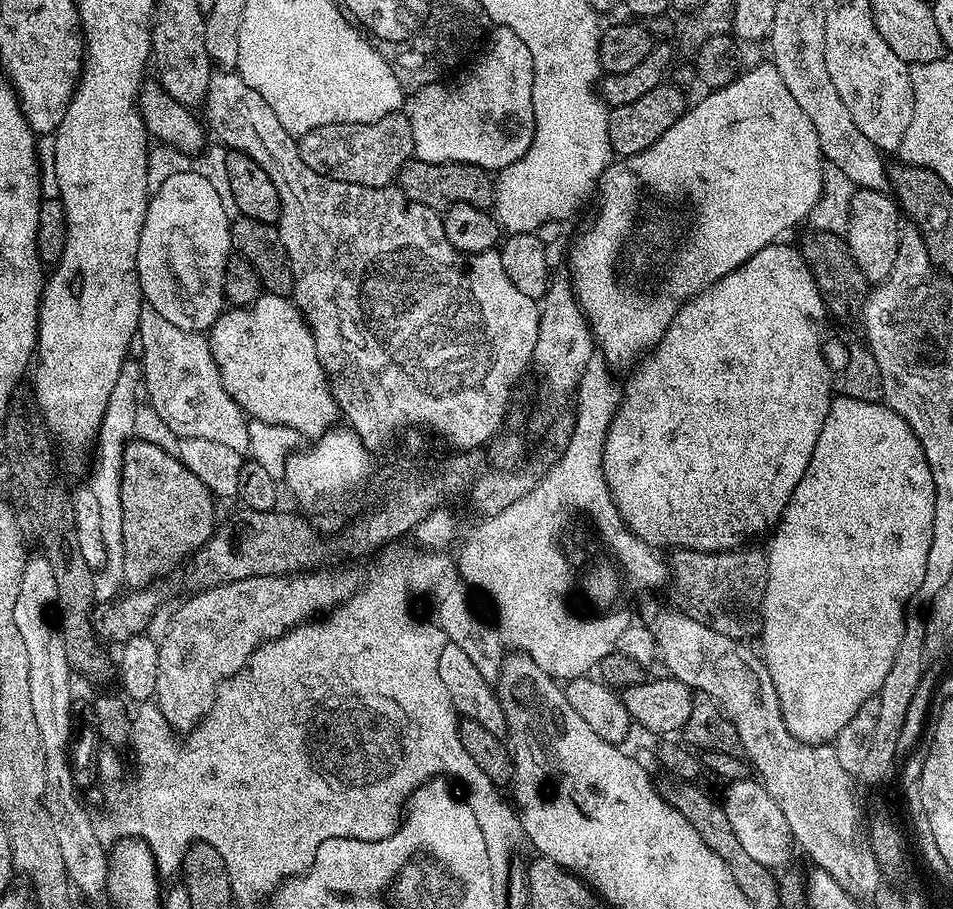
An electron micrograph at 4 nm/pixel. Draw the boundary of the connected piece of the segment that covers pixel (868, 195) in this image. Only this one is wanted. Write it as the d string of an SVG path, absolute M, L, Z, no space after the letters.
M857 188L848 211L848 249L854 254L854 262L866 274L873 285L881 284L894 270L894 258L898 254L898 242L902 227L902 212L891 195L869 188Z

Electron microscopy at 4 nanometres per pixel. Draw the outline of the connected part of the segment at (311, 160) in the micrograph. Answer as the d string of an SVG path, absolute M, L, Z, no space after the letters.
M403 111L392 112L373 124L327 124L299 137L300 157L314 174L358 186L387 188L407 160L414 156L414 134Z

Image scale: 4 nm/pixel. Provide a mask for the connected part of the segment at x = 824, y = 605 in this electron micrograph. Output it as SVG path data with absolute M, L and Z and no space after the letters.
M837 395L828 405L826 422L822 422L822 434L818 434L818 442L808 459L802 482L798 482L798 486L792 492L790 502L780 515L779 524L771 533L772 545L767 545L766 548L768 581L764 591L758 643L764 647L762 659L774 682L774 690L778 690L786 730L790 730L790 734L794 734L794 738L798 738L803 744L835 741L838 730L842 730L842 726L846 726L846 722L854 718L858 706L862 706L862 702L866 702L879 692L886 673L890 671L890 666L894 664L894 658L900 649L906 616L868 616L868 606L902 606L905 609L909 607L926 574L926 554L930 552L935 501L934 478L930 474L930 466L926 462L922 446L912 433L912 427L883 402L862 402L858 398Z

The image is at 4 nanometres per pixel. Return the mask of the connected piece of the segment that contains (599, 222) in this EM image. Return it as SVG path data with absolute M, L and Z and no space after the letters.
M770 62L764 64L756 64L752 69L741 71L736 79L730 81L725 88L718 88L709 91L708 96L704 96L696 105L689 107L682 118L678 118L678 122L674 122L674 126L670 126L670 130L666 130L666 134L662 134L662 138L658 138L658 142L654 142L654 146L650 146L646 150L642 150L633 156L626 156L617 159L615 162L608 165L605 172L600 175L600 182L598 185L598 193L600 192L600 213L592 220L592 225L581 234L576 240L576 245L572 248L572 272L570 271L570 279L573 283L576 299L579 300L581 308L584 309L584 315L587 316L589 325L592 330L592 339L598 345L598 352L601 357L613 369L624 368L635 365L653 346L660 341L664 331L668 329L670 322L676 317L676 312L682 307L685 302L692 299L703 290L708 288L714 282L718 282L726 274L735 272L737 268L743 268L744 264L754 254L758 254L758 250L762 250L767 244L777 243L781 239L783 232L791 230L795 224L803 225L807 221L810 210L814 210L814 206L820 201L822 194L822 170L825 166L824 155L818 146L818 134L814 130L814 125L810 123L810 118L806 118L806 114L802 114L802 106L798 106L798 102L794 102L794 98L790 95L790 90L786 90L786 82L782 82L782 74L778 74L778 70Z

